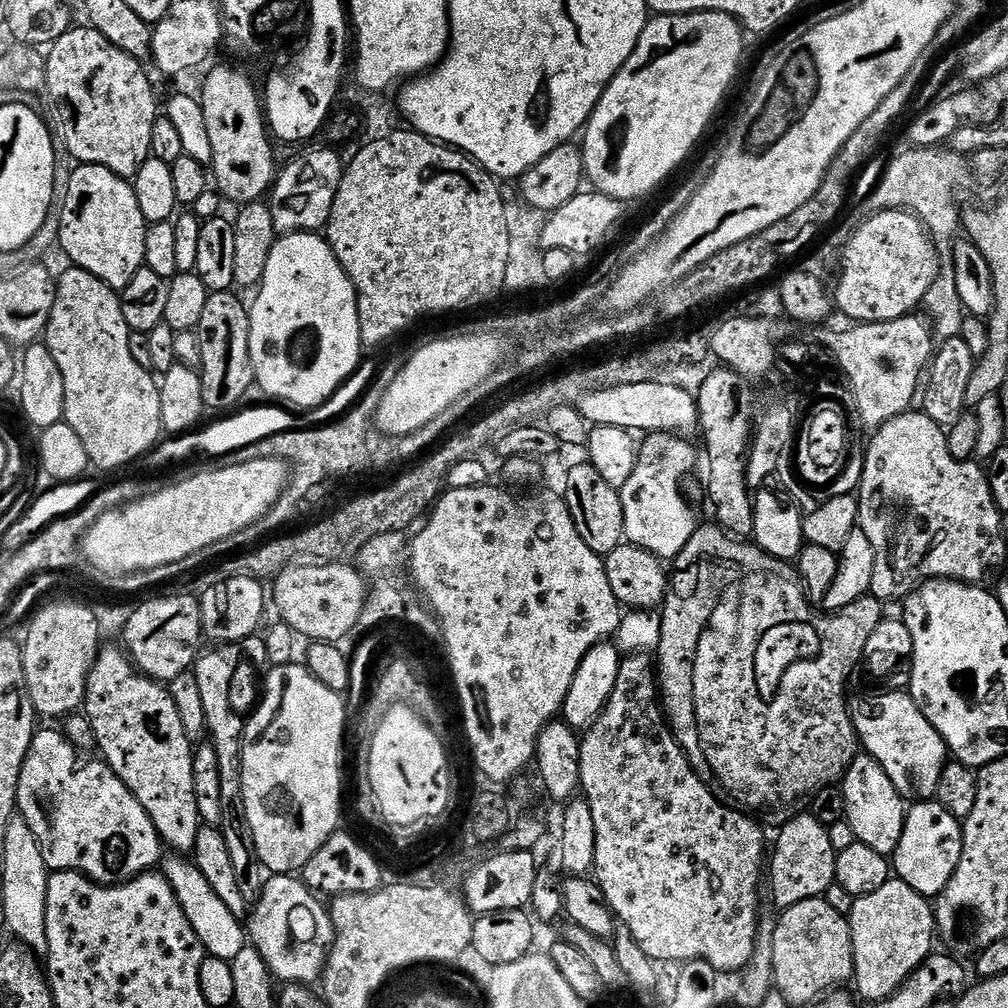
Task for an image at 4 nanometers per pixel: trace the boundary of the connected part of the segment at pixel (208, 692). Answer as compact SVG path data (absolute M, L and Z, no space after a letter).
M255 634L247 637L240 643L217 643L212 648L205 647L196 658L194 671L198 678L198 686L202 689L202 710L206 721L206 732L210 737L212 748L218 754L218 774L222 781L222 818L219 822L219 829L224 833L226 846L230 850L230 862L234 865L234 879L238 882L238 890L242 890L242 898L249 902L260 899L262 890L266 890L266 882L270 882L273 872L258 858L258 846L254 846L254 830L250 830L250 822L246 818L246 802L242 794L242 750L244 749L244 726L245 717L236 713L236 708L232 705L232 687L236 684L236 675L240 672L244 660L253 660L262 666L268 664L267 642L265 637Z

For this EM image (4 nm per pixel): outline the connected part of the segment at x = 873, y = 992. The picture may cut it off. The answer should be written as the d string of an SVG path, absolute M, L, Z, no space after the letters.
M889 878L886 886L874 890L874 894L855 897L852 902L852 913L847 918L850 926L850 938L854 946L852 975L854 985L856 984L857 990L860 991L859 999L861 1001L864 999L875 1002L890 998L890 994L898 991L902 982L906 982L906 978L910 974L914 974L914 970L918 970L921 962L931 956L934 951L932 940L934 944L936 918L933 905L930 903L929 897L918 894L918 890L906 886L906 882L902 882L899 878Z

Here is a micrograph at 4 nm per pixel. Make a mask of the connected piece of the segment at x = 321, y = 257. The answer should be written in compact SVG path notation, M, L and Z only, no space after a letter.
M289 232L281 235L270 252L264 277L260 280L256 293L258 293L256 301L250 304L248 321L250 322L250 358L252 359L254 380L258 388L261 388L268 396L277 396L280 399L277 401L288 406L295 406L297 409L316 408L319 404L326 403L351 378L352 371L360 364L360 348L362 349L360 339L360 298L356 294L356 285L348 277L348 271L344 269L340 259L336 257L336 251L332 249L332 245L328 243L320 232Z

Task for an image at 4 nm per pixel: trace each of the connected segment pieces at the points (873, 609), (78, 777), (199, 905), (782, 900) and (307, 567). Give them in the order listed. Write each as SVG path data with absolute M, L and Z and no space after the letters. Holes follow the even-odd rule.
M712 522L701 523L697 527L690 542L686 542L686 546L676 555L674 567L670 572L668 594L664 597L662 605L661 642L658 649L658 691L662 697L666 723L676 735L676 741L680 744L698 744L698 748L706 760L706 766L710 770L710 780L705 782L705 786L710 791L720 790L716 797L726 807L745 814L760 814L756 812L784 812L787 808L794 807L803 796L804 799L811 797L812 793L817 792L819 788L835 785L845 773L840 768L840 724L844 724L844 728L848 728L848 724L852 721L851 716L846 720L844 720L844 716L840 716L840 700L836 700L836 696L828 696L828 692L832 692L832 688L841 688L840 636L844 632L848 632L848 636L874 634L874 626L878 626L878 622L886 619L885 605L869 594L858 598L858 602L846 606L843 615L825 615L824 624L820 624L820 632L824 632L824 661L818 662L814 659L811 663L812 668L804 668L804 672L800 672L800 676L804 676L804 684L792 684L792 688L796 688L796 692L792 692L792 688L788 688L788 684L784 684L784 692L788 692L788 704L792 704L792 700L800 700L800 696L804 696L804 700L800 700L800 708L796 708L796 704L792 704L792 708L788 708L788 704L784 704L784 696L780 696L780 700L770 700L770 702L765 697L765 701L760 697L760 688L756 685L756 651L759 650L760 643L763 640L765 643L766 637L774 630L776 620L792 620L792 616L808 616L808 612L804 612L804 605L808 601L804 598L804 589L800 587L795 571L785 561L763 552L755 542L729 536L723 528ZM809 672L812 672L812 676L816 676L816 680L812 680L812 692L808 692Z
M41 727L30 742L30 750L22 762L22 774L18 778L16 807L19 815L23 816L24 821L30 826L30 830L34 830L34 838L38 838L48 869L52 872L83 872L85 876L89 876L98 884L123 884L125 880L132 880L141 872L155 869L162 860L162 855L160 856L162 841L154 822L150 822L150 814L146 814L146 810L142 810L142 802L138 802L138 798L134 798L134 794L124 785L122 778L118 778L118 774L114 774L112 767L105 764L103 759L95 758L96 760L88 760L85 764L80 764L76 755L78 755L76 745L66 739L63 731L56 729L55 732L52 728Z
M172 854L169 857L169 860L167 857L163 861L162 874L170 882L186 918L190 918L190 926L194 926L194 934L198 934L205 953L209 957L229 962L238 958L238 954L246 946L246 928L241 917L235 916L226 907L226 902L222 902L222 898L218 898L218 894L214 894L210 882L206 882L206 878L202 878L202 870L198 870L191 859L180 854Z
M804 814L804 816L796 816L793 820L786 821L776 836L776 849L773 852L771 849L770 867L766 872L766 884L767 887L768 884L772 887L772 900L777 904L777 909L783 910L790 906L798 906L798 902L821 899L829 886L836 883L836 854L830 842L828 825L818 822L818 818Z
M297 562L275 577L275 584L276 608L280 611L279 619L301 637L302 635L309 636L307 639L312 642L343 641L346 634L356 631L356 623L363 614L364 605L368 599L369 587L365 577L348 562Z

